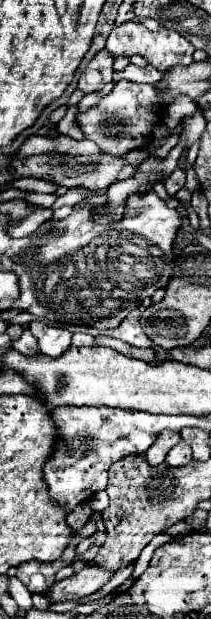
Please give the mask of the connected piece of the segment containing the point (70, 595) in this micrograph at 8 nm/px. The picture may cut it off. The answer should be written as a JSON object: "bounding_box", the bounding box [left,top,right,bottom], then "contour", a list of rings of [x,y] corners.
{"bounding_box":[46,565,112,603],"contour":[[[86,565],[82,571],[74,573],[72,577],[68,577],[64,581],[56,581],[52,585],[52,589],[48,589],[46,597],[52,603],[76,601],[76,599],[96,593],[110,577],[112,577],[112,573],[108,573],[104,567],[88,567]]]}

